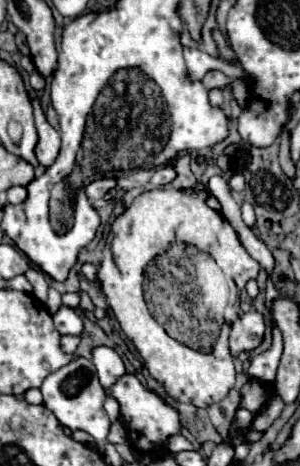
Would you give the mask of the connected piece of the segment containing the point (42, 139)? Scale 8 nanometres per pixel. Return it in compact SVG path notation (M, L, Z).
M33 99L31 103L33 103L33 111L35 111L35 127L37 127L37 133L39 133L39 143L37 143L35 153L37 153L39 165L49 167L49 165L53 165L53 161L55 161L57 155L59 155L61 137L59 137L59 133L47 123L39 99Z

